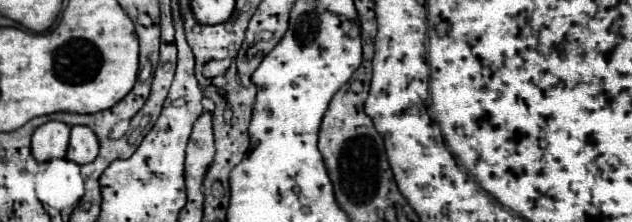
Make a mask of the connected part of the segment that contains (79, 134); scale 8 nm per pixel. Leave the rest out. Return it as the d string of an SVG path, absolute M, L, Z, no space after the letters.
M73 126L69 136L69 148L67 148L67 160L73 160L75 164L89 164L99 154L99 140L95 132L87 126Z

